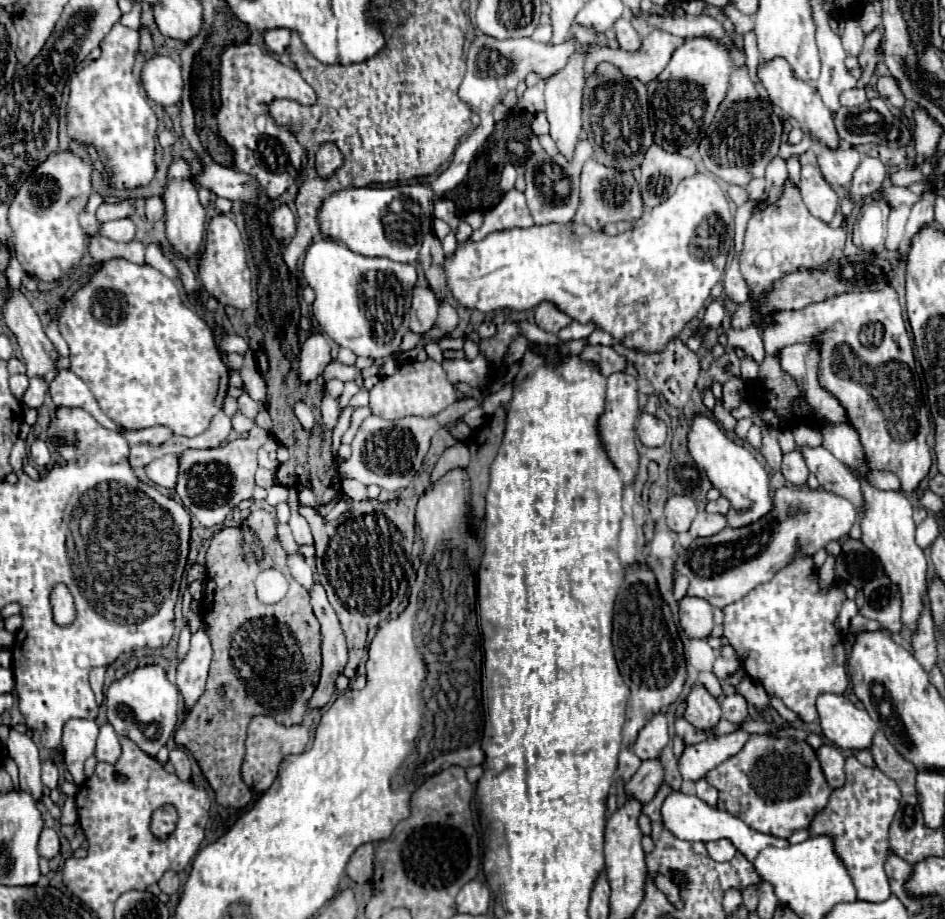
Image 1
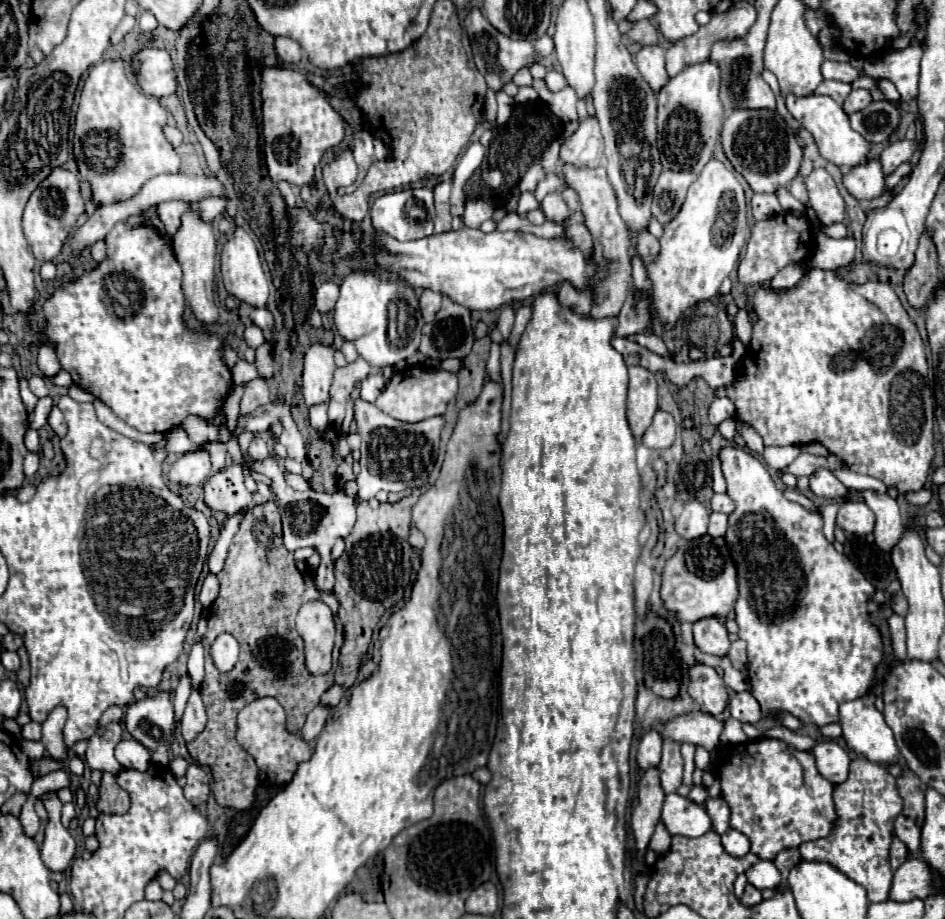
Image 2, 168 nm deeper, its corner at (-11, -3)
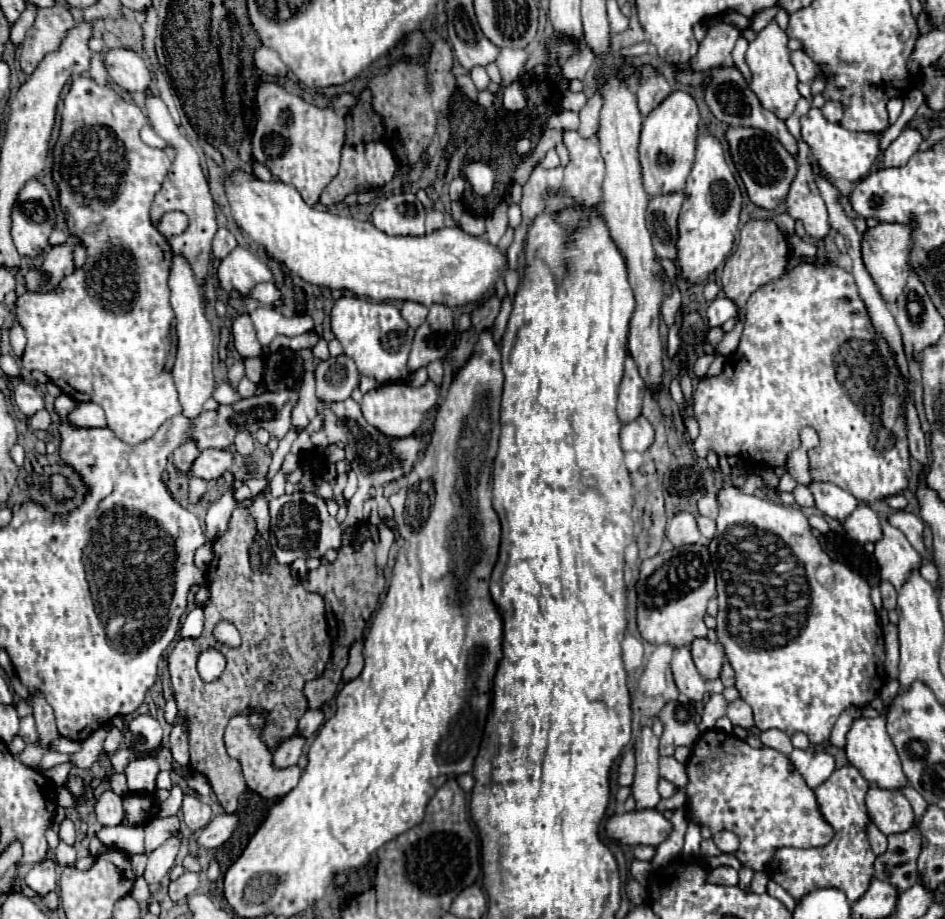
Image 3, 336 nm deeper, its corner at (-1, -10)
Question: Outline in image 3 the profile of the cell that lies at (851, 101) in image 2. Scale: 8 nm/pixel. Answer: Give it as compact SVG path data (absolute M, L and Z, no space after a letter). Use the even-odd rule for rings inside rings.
M830 100L830 102L826 102L826 106L822 108L822 114L824 114L824 118L830 120L830 122L840 122L842 116L844 116L844 106L842 106L840 102Z

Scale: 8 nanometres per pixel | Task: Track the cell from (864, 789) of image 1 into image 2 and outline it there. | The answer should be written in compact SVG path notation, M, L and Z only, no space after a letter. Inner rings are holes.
M858 757L850 763L850 773L844 783L834 785L834 803L838 811L836 829L830 837L808 841L798 847L804 861L824 861L836 867L840 873L856 881L868 891L872 903L886 901L892 869L888 861L888 849L892 841L892 823L902 811L902 799L896 789L896 779L884 765L872 763L866 757Z

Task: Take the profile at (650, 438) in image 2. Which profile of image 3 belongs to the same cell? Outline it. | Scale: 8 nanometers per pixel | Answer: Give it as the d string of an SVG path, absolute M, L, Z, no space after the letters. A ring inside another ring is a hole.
M640 416L630 424L624 424L620 430L620 446L624 452L636 450L636 452L646 452L654 444L654 428L652 424Z

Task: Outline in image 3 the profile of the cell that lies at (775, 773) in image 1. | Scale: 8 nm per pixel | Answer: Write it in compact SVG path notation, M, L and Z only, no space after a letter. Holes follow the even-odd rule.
M708 730L694 744L692 756L686 764L686 772L690 782L684 790L688 792L690 818L694 818L694 822L698 822L700 826L706 824L712 834L718 834L724 828L734 832L740 838L740 848L736 852L736 858L740 860L742 866L754 872L764 870L772 862L776 850L780 848L826 846L834 838L834 828L824 820L814 790L796 772L788 756L780 754L778 750L772 750L768 746L752 748L746 742L738 740L734 734Z

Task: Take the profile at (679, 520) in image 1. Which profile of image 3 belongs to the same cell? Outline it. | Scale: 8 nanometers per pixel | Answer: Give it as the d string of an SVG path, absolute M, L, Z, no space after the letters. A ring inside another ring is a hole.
M678 512L670 520L670 524L666 528L666 536L676 548L684 546L684 544L696 544L700 540L696 518L690 512Z

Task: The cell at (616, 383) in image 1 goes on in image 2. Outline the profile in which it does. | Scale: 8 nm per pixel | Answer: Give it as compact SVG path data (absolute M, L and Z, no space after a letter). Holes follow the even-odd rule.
M640 365L630 367L630 385L628 385L628 423L636 439L650 427L656 405L656 379L654 373Z

